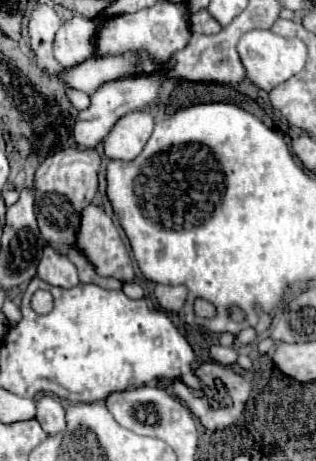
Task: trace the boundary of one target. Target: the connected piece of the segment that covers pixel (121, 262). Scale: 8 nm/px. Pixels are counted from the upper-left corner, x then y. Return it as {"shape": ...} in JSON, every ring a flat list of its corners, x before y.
{"shape":[[88,205,86,211,82,211,82,223,80,223,80,231,78,231,78,247,82,247,82,251,86,251,86,257,90,259,90,263,94,263,94,267,100,275,116,277,122,283,134,279,134,267,132,267,130,253,118,233,114,221,98,205]]}

